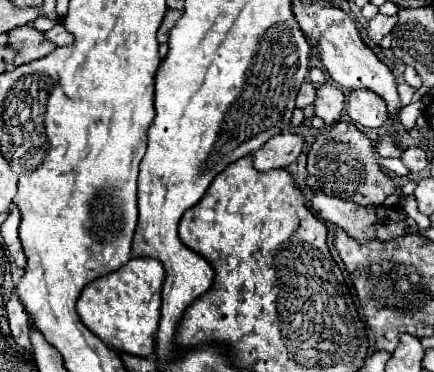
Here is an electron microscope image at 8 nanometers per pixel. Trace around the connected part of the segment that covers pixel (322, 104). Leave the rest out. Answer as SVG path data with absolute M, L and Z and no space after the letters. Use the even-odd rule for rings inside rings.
M322 84L316 88L314 114L322 118L326 124L334 124L344 110L344 94L338 86Z

